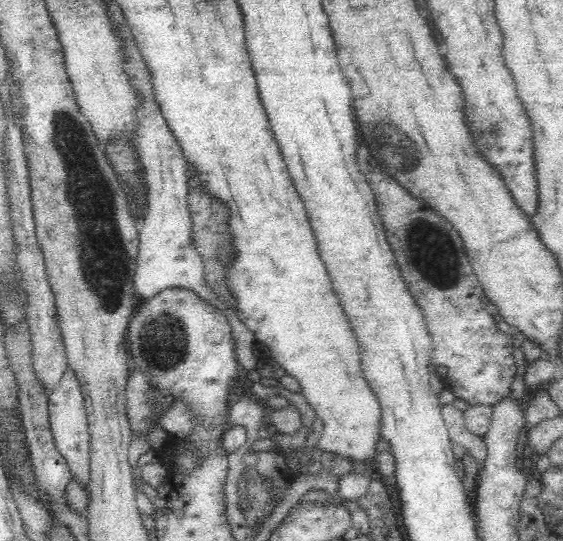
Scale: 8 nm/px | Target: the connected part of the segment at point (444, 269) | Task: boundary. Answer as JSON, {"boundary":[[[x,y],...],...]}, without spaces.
{"boundary":[[[361,138],[356,153],[358,168],[374,193],[386,238],[394,252],[402,279],[406,282],[407,291],[413,295],[414,302],[422,310],[426,320],[433,345],[431,363],[437,365],[443,372],[446,387],[452,390],[458,398],[469,403],[470,406],[463,411],[466,429],[472,435],[483,438],[492,419],[492,406],[500,399],[510,397],[512,393],[510,385],[517,374],[511,339],[496,326],[493,316],[488,313],[485,305],[482,305],[482,297],[485,296],[483,285],[478,281],[478,276],[474,273],[474,268],[462,245],[462,239],[450,221],[443,219],[438,213],[432,213],[433,209],[430,207],[426,209],[422,201],[416,201],[410,192],[400,186],[388,173],[385,173],[384,168],[372,156],[366,142]]]}

